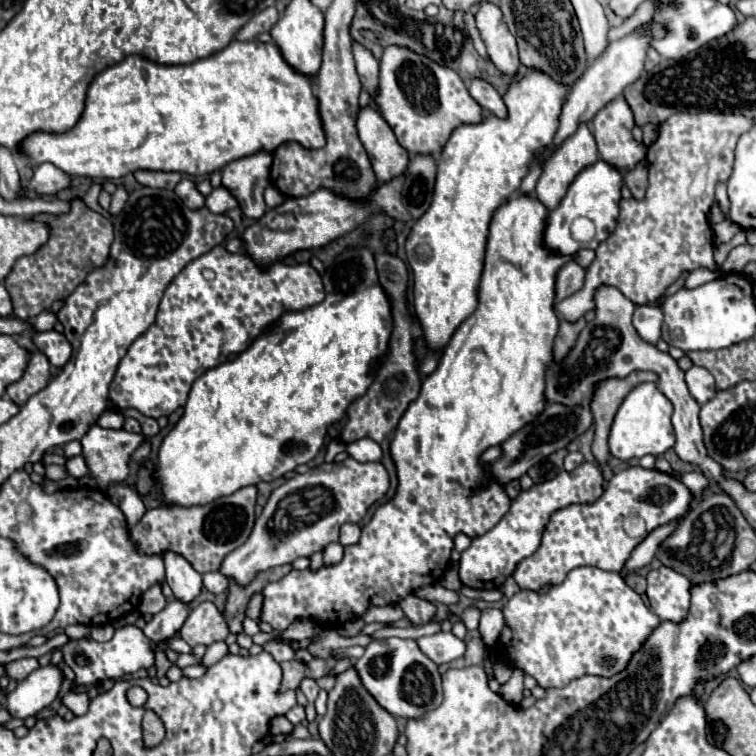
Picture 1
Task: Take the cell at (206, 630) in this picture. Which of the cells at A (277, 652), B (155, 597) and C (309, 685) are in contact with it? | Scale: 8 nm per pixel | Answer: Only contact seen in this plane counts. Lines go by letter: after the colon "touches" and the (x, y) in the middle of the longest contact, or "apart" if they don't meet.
A: apart
B: apart
C: apart

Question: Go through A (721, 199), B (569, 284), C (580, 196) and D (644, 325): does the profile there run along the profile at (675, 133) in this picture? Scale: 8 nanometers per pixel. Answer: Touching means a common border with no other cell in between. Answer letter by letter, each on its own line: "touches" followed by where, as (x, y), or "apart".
A: touches (715, 189)
B: touches (576, 291)
C: touches (614, 227)
D: touches (644, 303)

